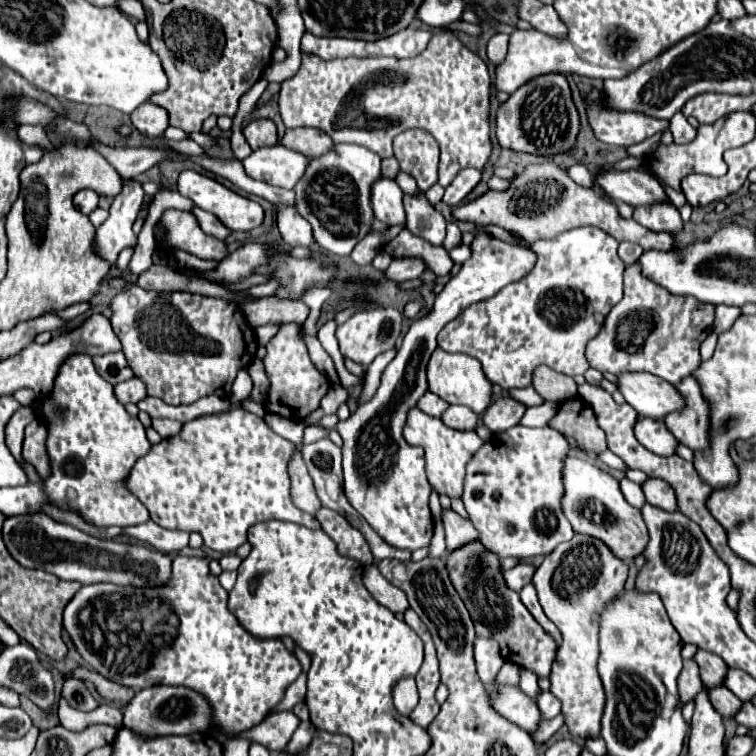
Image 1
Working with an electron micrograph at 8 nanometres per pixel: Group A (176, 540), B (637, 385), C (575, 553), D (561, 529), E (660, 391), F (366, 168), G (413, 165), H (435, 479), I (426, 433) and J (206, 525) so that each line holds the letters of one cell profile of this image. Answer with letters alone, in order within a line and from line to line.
A
B E
C
D
F
G
H I
J

